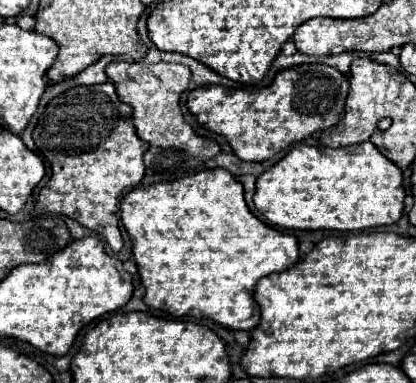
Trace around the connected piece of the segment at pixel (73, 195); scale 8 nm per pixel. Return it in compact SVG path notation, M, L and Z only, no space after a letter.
M111 82L105 84L95 84L95 86L75 86L57 98L53 98L45 110L39 114L35 128L33 128L33 140L37 150L47 156L51 164L51 178L47 182L49 190L43 190L45 194L45 208L49 212L65 214L79 224L95 230L101 234L113 252L119 252L123 246L121 232L117 228L119 218L119 194L125 188L133 188L141 182L145 174L143 166L143 154L147 152L149 144L143 142L131 124L131 108L119 102L115 86Z

